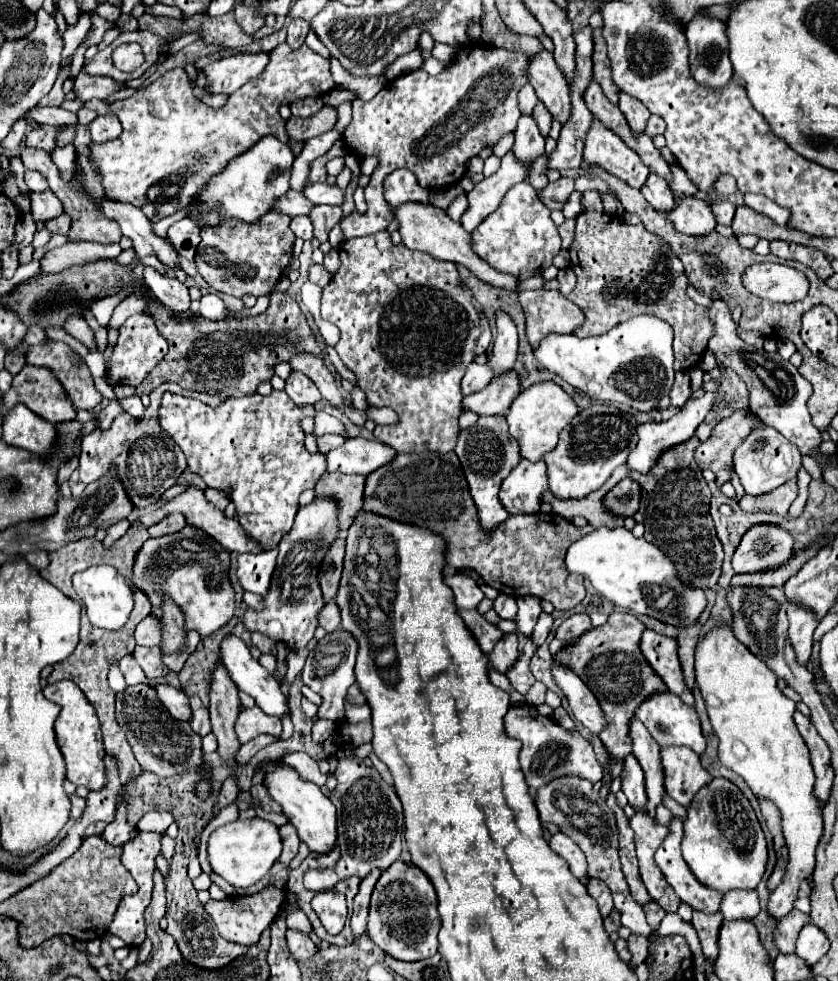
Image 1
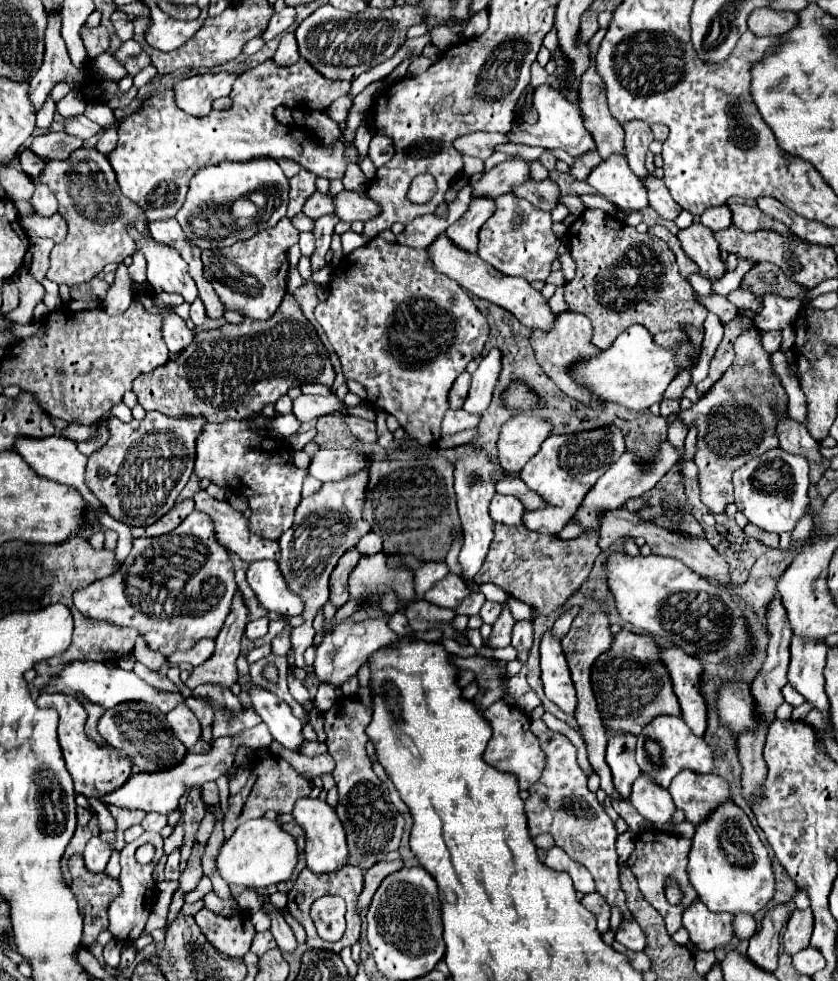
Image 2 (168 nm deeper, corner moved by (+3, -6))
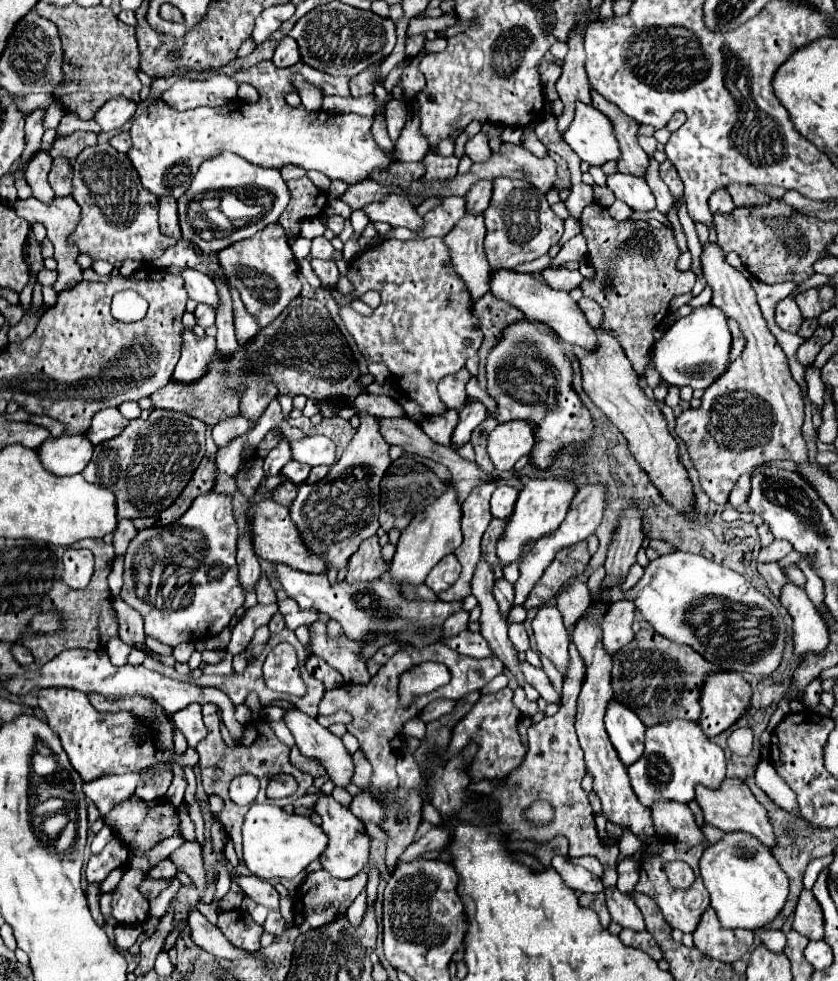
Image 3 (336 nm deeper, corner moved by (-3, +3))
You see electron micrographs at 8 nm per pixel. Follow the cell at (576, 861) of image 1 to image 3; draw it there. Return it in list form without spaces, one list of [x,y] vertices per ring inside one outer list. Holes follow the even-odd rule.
[[[554,856],[552,858],[552,866],[556,868],[556,872],[564,878],[564,882],[572,888],[572,890],[580,890],[580,892],[602,892],[602,880],[598,876],[594,876],[592,872],[588,872],[582,866],[576,866],[570,862],[568,856]]]

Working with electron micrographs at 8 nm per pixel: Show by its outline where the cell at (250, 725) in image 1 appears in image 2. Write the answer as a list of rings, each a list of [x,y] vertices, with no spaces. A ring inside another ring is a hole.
[[[264,723],[246,729],[244,733],[236,735],[236,737],[218,737],[214,747],[208,753],[186,753],[184,761],[180,761],[180,765],[174,765],[172,769],[164,769],[160,773],[134,773],[120,789],[108,793],[104,799],[100,797],[100,801],[104,805],[116,805],[122,809],[142,809],[142,811],[156,811],[162,815],[168,815],[172,809],[178,809],[178,799],[184,795],[184,791],[188,787],[194,785],[204,785],[206,781],[216,781],[220,775],[224,775],[232,763],[234,763],[234,755],[236,749],[240,745],[246,745],[250,749],[262,749],[262,747],[270,747],[272,743],[272,735],[268,731],[268,727]]]

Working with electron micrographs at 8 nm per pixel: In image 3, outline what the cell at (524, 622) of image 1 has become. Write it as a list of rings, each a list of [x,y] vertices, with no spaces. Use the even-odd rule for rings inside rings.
[[[510,624],[508,626],[508,636],[510,636],[510,640],[512,640],[512,644],[514,644],[514,648],[518,650],[518,652],[526,652],[528,648],[530,648],[530,642],[528,642],[528,632],[526,632],[526,628],[524,628],[524,624]]]

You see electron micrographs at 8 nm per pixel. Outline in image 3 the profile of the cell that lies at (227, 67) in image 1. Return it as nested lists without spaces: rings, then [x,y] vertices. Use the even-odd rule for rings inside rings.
[[[212,74],[204,80],[178,78],[172,88],[162,92],[160,98],[180,110],[190,110],[198,106],[224,106],[236,98],[238,84],[228,74]]]

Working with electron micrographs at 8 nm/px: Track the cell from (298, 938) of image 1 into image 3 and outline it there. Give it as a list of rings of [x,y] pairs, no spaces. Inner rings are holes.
[[[230,874],[232,880],[246,892],[246,896],[250,896],[256,904],[262,904],[270,910],[278,910],[280,908],[280,894],[276,892],[276,888],[266,882],[260,880],[256,876],[238,876],[238,874]]]

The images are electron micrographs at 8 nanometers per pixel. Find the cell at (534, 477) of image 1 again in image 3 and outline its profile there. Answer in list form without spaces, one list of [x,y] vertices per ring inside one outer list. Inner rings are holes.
[[[498,484],[498,488],[492,494],[490,506],[492,506],[492,516],[494,518],[510,518],[514,512],[514,504],[518,500],[518,490],[508,484]]]

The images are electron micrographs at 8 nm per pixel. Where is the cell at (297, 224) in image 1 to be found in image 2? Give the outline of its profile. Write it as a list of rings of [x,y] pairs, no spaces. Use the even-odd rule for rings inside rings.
[[[300,233],[300,249],[304,257],[310,257],[316,249],[316,239],[312,233]]]

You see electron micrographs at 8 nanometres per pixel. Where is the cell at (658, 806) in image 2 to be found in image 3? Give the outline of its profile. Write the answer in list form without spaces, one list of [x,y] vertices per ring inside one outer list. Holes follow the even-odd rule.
[[[674,800],[656,802],[652,806],[652,820],[654,820],[654,830],[660,836],[682,840],[684,844],[690,846],[704,840],[704,834],[696,826],[688,804],[674,802]]]

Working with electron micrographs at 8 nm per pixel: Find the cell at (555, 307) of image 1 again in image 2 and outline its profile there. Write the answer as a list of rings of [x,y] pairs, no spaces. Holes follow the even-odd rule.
[[[566,311],[566,313],[560,313],[556,315],[556,325],[550,333],[544,333],[544,331],[532,331],[532,337],[530,337],[530,343],[532,343],[532,349],[536,353],[536,359],[538,363],[542,365],[542,369],[548,373],[548,377],[572,399],[592,407],[592,409],[602,409],[604,407],[604,401],[600,401],[586,385],[580,385],[578,381],[574,381],[574,377],[570,375],[570,369],[572,365],[578,361],[578,359],[588,359],[588,357],[594,357],[596,353],[600,353],[600,349],[596,345],[592,345],[592,325],[590,325],[590,319],[580,315],[580,313],[574,313],[574,311]]]

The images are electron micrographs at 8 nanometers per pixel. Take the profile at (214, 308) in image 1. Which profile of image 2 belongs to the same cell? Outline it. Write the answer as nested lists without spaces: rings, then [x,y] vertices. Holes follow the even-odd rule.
[[[196,299],[196,301],[192,303],[192,307],[190,307],[190,319],[192,319],[192,323],[194,323],[196,327],[200,327],[200,325],[204,323],[206,313],[204,313],[204,303],[202,303],[200,299]]]

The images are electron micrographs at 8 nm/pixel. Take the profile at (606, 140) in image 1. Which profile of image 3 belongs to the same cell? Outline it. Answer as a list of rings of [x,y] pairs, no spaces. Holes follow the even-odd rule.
[[[616,172],[616,174],[608,176],[608,186],[618,200],[626,202],[634,210],[656,208],[654,194],[642,176],[630,176],[630,174]]]

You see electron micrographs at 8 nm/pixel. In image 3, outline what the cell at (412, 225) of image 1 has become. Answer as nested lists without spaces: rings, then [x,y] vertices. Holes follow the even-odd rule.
[[[492,270],[490,292],[496,298],[500,298],[500,300],[516,306],[518,310],[522,310],[530,322],[538,322],[538,324],[552,328],[554,334],[560,336],[562,340],[566,340],[570,344],[584,346],[584,348],[588,348],[588,346],[594,348],[594,344],[596,344],[594,330],[586,322],[578,304],[568,296],[568,292],[560,292],[560,290],[550,288],[544,282],[542,274],[522,274],[522,272],[514,272],[514,270]]]

